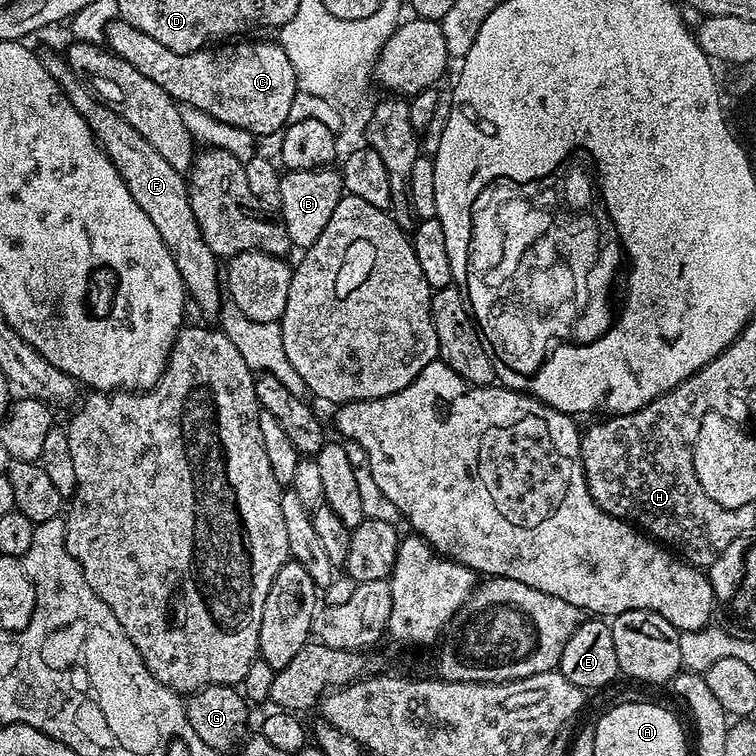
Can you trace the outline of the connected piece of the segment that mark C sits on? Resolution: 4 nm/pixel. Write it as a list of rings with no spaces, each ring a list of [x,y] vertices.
[[[119,18],[108,23],[106,33],[108,51],[130,62],[150,82],[158,82],[181,105],[202,110],[218,118],[218,122],[242,126],[242,130],[255,137],[279,132],[289,123],[291,103],[298,91],[294,66],[290,66],[290,58],[286,58],[286,50],[278,42],[240,43],[244,42],[199,48],[196,52],[175,52]]]

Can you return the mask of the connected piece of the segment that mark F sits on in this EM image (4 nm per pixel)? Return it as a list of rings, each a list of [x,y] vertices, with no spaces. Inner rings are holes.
[[[56,52],[43,53],[42,56],[46,70],[56,79],[62,91],[68,95],[70,102],[82,118],[92,127],[101,148],[108,153],[116,168],[126,182],[130,194],[142,210],[146,210],[146,216],[158,226],[158,234],[162,234],[162,242],[170,250],[174,258],[174,266],[178,266],[178,274],[182,274],[185,293],[196,303],[196,308],[204,316],[219,317],[226,296],[222,291],[222,264],[214,254],[214,250],[206,244],[206,238],[198,224],[198,218],[194,216],[194,210],[190,206],[189,181],[185,173],[174,170],[126,118],[118,115],[114,109],[108,107],[103,100],[97,98],[92,89],[73,72],[67,59]]]

